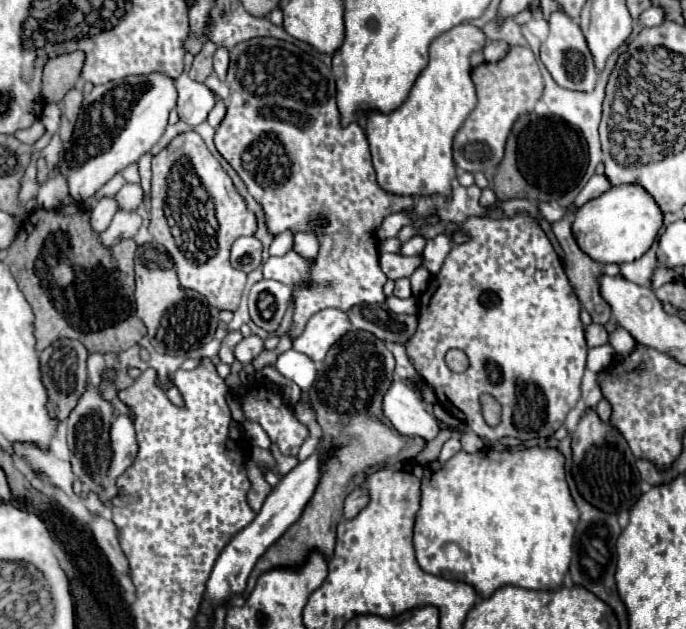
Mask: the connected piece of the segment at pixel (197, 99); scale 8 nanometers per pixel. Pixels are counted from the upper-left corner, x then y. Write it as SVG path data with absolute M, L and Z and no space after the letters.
M186 52L184 71L181 77L175 79L175 83L177 83L177 93L179 93L179 99L177 99L179 119L185 121L191 127L197 127L199 123L203 123L207 119L207 115L215 107L217 99L215 99L215 93L209 87L189 79L188 72L193 59L193 55Z

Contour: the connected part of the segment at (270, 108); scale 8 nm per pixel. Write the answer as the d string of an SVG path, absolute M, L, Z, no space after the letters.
M251 39L251 41L243 41L243 43L235 45L235 49L231 49L229 55L231 55L231 63L229 63L229 71L227 71L227 85L231 89L231 97L229 97L229 105L227 105L227 115L225 115L223 123L217 127L217 133L215 133L215 147L221 153L221 157L243 179L243 183L247 185L247 191L253 195L253 199L263 207L263 211L265 211L265 225L267 225L267 231L271 235L281 235L283 231L289 229L293 235L295 233L313 233L317 237L317 241L319 241L319 253L317 253L315 259L305 259L297 251L291 249L283 257L267 259L267 263L263 265L263 277L265 279L275 279L275 281L281 281L285 285L297 285L297 283L303 285L303 289L295 289L293 291L293 323L291 323L291 329L289 329L289 337L291 339L299 337L303 333L303 329L305 329L305 323L311 319L311 315L315 315L321 309L335 307L335 309L349 311L351 305L359 305L359 303L385 303L383 285L385 285L387 277L385 277L385 273L379 267L379 247L381 247L381 243L379 243L375 231L379 229L379 225L383 223L383 219L387 215L411 209L413 207L413 197L399 197L399 195L387 193L385 189L379 187L375 169L371 165L369 145L367 145L365 131L359 127L357 121L353 121L349 125L341 125L341 113L339 113L339 107L337 107L337 85L333 83L331 69L319 57L303 53L293 43L287 43L287 41L281 41L281 39Z

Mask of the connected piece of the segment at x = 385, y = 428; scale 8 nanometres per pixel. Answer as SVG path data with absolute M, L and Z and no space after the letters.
M351 331L335 343L327 357L317 367L315 383L309 391L311 407L315 409L317 423L323 431L321 449L331 449L331 457L321 463L321 477L315 489L315 495L307 503L299 521L275 543L271 545L265 555L257 561L249 587L255 579L275 567L289 567L297 569L303 565L307 553L311 549L319 549L331 557L335 545L335 529L343 519L343 501L345 497L359 487L359 483L373 473L377 467L387 463L399 463L405 459L417 457L423 449L425 441L421 437L401 435L391 427L381 409L383 409L383 393L391 387L395 373L395 359L391 351L379 341L373 333Z

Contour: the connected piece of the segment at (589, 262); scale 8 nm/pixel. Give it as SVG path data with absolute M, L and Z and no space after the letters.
M563 217L553 223L553 233L565 253L565 273L593 323L605 325L611 319L611 309L607 309L607 301L603 301L603 295L599 293L599 273L603 273L601 265L579 249L571 233L571 223L571 217Z

